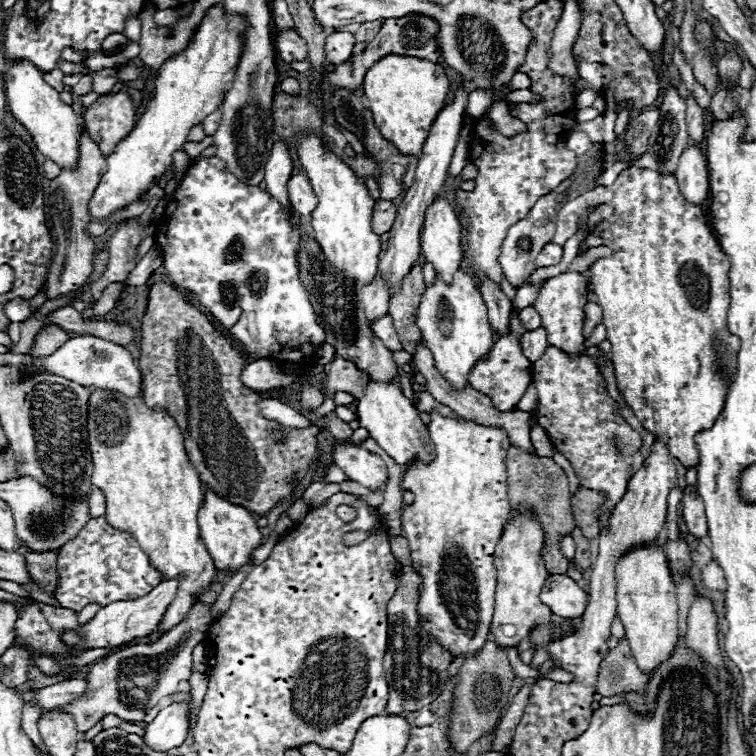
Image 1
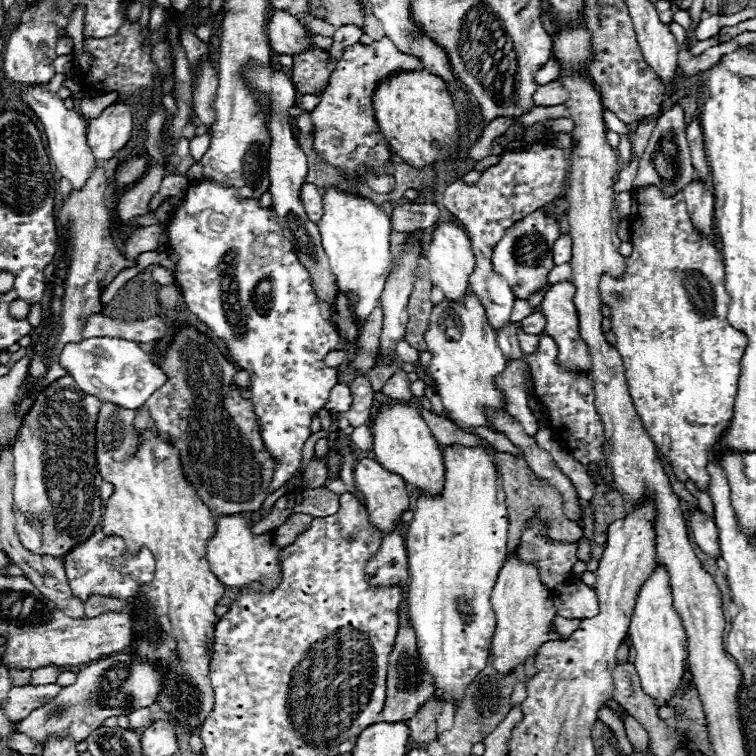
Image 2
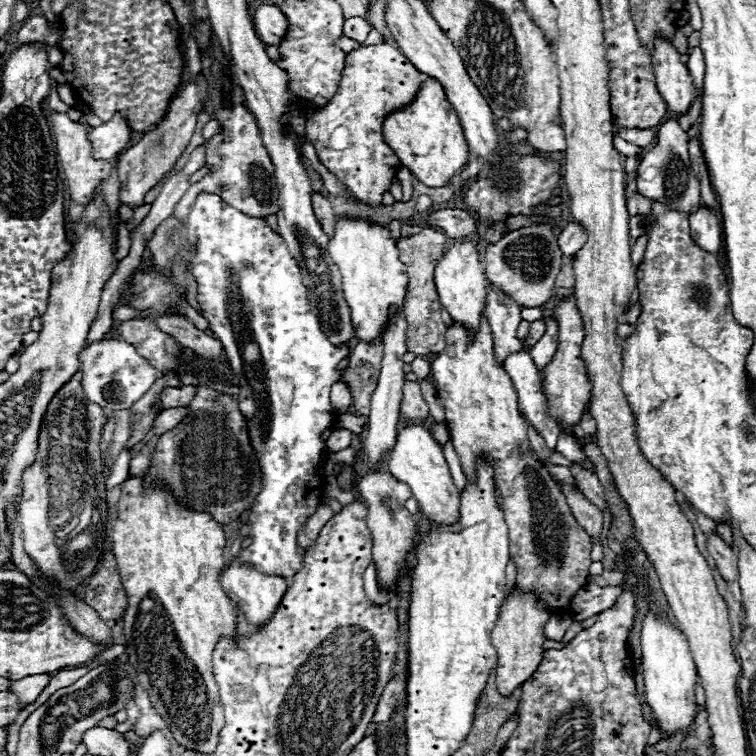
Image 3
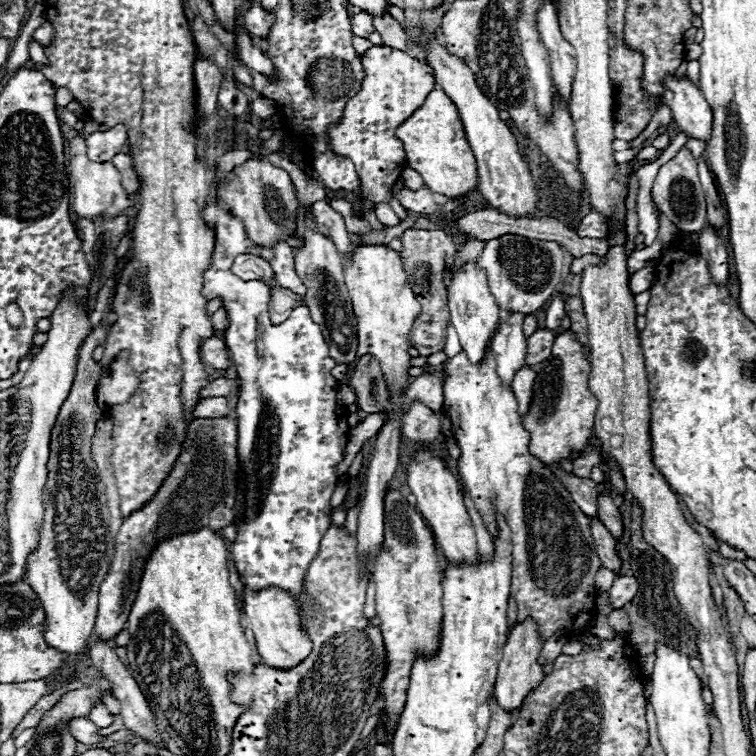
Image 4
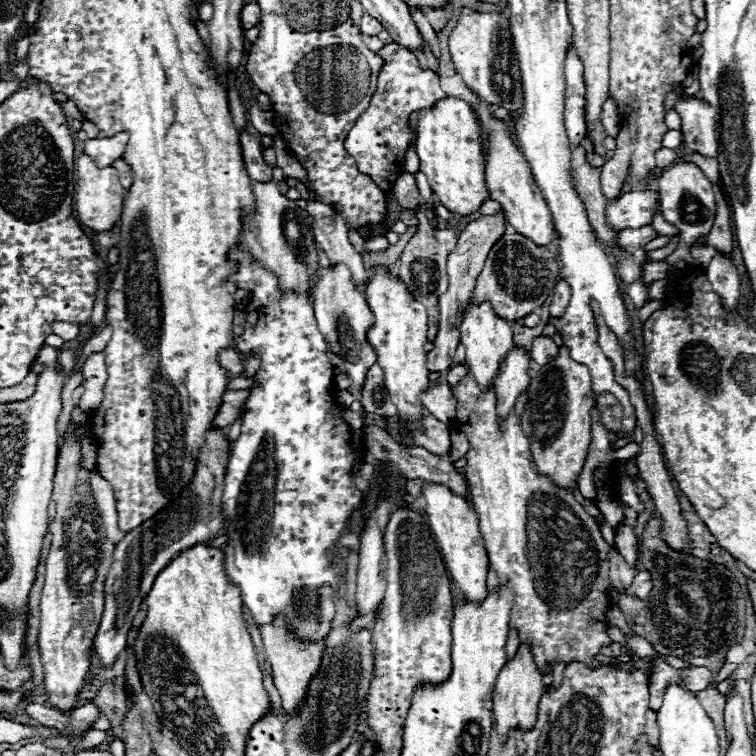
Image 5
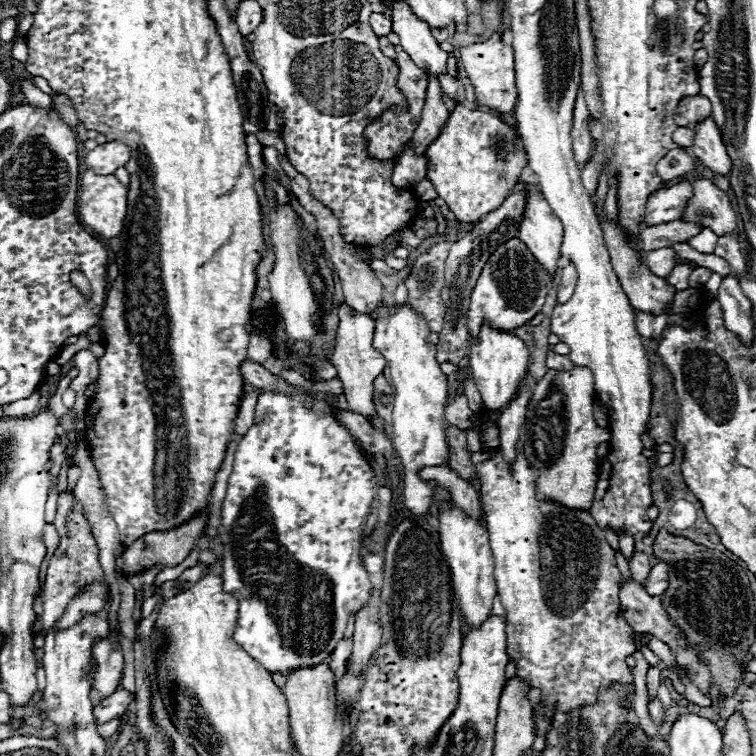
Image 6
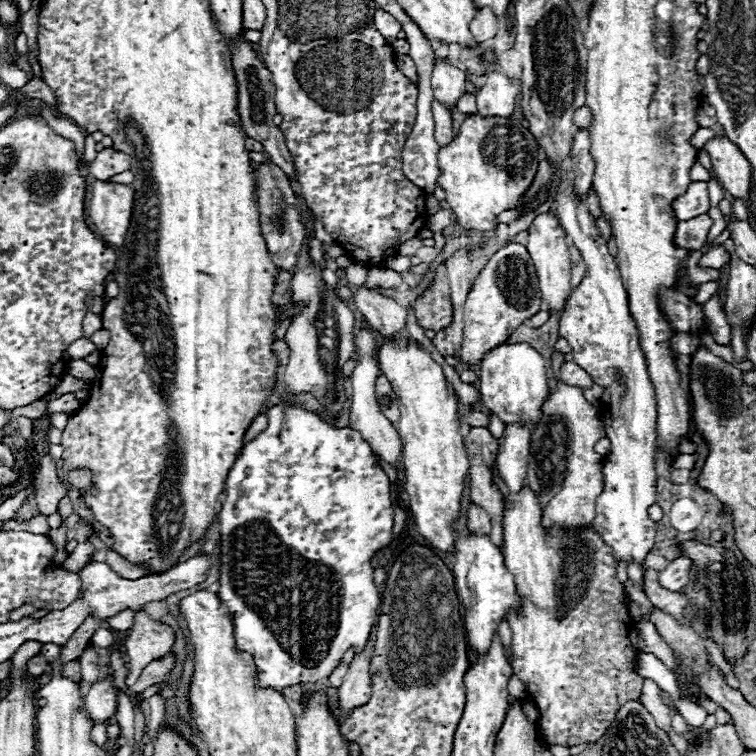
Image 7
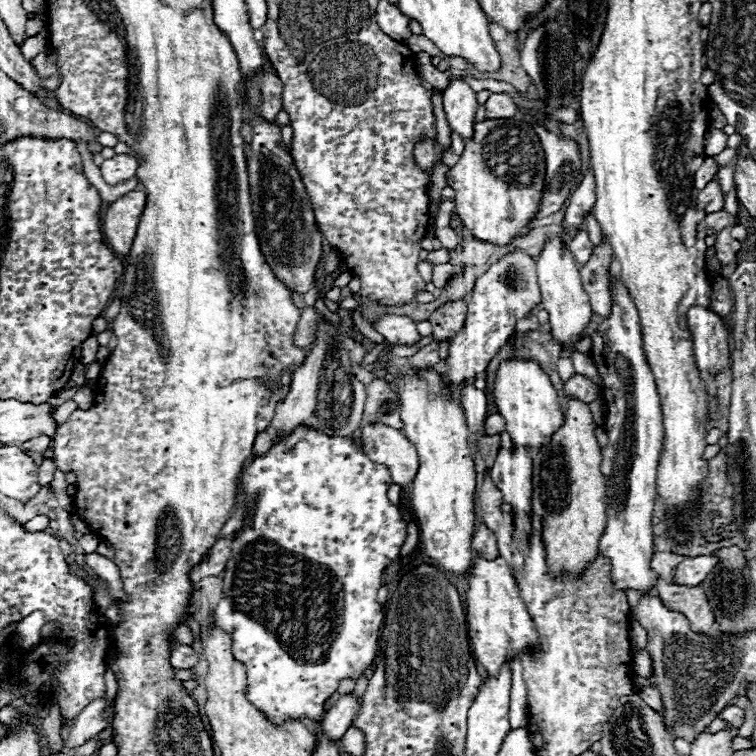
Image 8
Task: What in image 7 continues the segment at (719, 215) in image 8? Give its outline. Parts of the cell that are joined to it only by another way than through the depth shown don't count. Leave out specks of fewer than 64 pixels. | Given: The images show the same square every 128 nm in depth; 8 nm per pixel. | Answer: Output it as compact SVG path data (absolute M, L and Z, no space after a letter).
M708 214L696 216L696 220L680 222L678 230L676 230L676 244L682 248L700 250L710 228L712 228L712 224L714 224L714 220Z

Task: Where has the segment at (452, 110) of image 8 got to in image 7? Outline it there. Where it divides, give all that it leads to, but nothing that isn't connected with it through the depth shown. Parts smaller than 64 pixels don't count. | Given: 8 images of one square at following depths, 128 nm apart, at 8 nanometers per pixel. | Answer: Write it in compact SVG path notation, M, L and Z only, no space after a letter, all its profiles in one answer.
M436 62L432 72L432 90L434 90L434 100L442 102L452 112L458 106L458 98L466 92L464 70L454 68L448 62L444 64Z

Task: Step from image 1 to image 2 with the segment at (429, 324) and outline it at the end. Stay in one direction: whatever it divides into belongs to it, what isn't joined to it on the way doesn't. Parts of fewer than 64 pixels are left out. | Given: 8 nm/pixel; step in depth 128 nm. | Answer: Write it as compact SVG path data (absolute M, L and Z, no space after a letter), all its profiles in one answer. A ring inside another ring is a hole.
M468 294L464 298L464 304L442 302L440 306L434 306L432 316L430 316L430 330L426 332L426 344L428 344L428 350L432 352L432 360L428 364L428 374L432 376L432 380L436 384L436 392L442 398L448 418L460 430L478 428L478 426L486 426L486 428L494 430L492 424L488 422L484 410L492 408L496 412L500 412L500 410L506 412L504 394L494 384L496 376L502 374L502 370L506 368L506 360L498 348L496 332L490 328L486 310L480 304L480 300L474 294ZM444 322L452 322L452 324L460 326L458 340L446 336Z

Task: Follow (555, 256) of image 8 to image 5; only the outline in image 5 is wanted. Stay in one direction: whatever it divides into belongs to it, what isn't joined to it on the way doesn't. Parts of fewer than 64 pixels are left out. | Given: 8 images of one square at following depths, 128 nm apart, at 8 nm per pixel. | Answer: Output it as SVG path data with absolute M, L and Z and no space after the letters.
M478 98L478 104L474 106L474 112L478 114L484 134L488 136L488 142L484 144L484 148L486 148L486 186L488 186L490 198L500 202L510 226L514 226L514 230L518 234L530 238L538 246L548 248L554 240L554 220L542 198L540 188L536 186L536 180L528 168L528 162L524 160L516 142L510 138L504 122L494 120L490 116L490 110L486 108L486 104L480 98Z

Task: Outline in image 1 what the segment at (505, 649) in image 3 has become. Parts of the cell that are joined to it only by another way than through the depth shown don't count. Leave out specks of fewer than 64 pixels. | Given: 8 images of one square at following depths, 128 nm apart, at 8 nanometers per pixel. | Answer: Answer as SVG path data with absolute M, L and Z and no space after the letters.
M516 514L506 522L502 532L502 540L496 546L494 566L496 566L496 610L490 626L490 634L500 648L518 646L528 634L542 624L552 620L552 612L548 606L540 602L540 592L544 580L550 576L544 560L540 558L540 550L544 544L544 532L536 518L528 518L524 514Z

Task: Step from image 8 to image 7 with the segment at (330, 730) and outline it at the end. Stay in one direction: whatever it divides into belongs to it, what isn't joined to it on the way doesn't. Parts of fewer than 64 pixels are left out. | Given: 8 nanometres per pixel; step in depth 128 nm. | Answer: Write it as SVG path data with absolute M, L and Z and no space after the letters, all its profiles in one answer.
M356 654L354 662L344 676L342 686L338 688L338 708L350 716L354 708L364 706L370 700L372 692L372 674L370 674L370 660L366 654Z

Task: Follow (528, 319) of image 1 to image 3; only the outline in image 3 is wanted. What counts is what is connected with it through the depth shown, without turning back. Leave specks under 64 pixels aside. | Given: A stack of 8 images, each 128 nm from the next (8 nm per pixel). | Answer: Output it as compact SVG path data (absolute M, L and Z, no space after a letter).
M544 318L542 320L536 320L530 324L530 334L526 338L526 350L530 350L546 332L546 324L544 324Z

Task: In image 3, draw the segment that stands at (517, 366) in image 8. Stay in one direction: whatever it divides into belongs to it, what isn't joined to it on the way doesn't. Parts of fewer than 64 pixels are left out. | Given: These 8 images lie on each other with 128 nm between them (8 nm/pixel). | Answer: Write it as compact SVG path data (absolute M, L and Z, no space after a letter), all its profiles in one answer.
M454 242L450 250L438 260L434 282L436 282L436 292L440 296L440 302L448 310L452 320L464 326L470 334L476 334L480 328L480 318L484 314L486 296L488 296L488 280L480 264L478 250L470 242Z

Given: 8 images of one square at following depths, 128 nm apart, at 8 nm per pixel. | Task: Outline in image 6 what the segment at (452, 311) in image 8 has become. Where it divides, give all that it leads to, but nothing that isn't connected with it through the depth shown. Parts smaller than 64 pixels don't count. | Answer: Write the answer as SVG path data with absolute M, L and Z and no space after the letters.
M440 242L426 254L420 254L412 264L412 274L406 278L408 304L426 318L432 332L440 332L444 324L444 302L440 290L444 286L444 260L452 242Z

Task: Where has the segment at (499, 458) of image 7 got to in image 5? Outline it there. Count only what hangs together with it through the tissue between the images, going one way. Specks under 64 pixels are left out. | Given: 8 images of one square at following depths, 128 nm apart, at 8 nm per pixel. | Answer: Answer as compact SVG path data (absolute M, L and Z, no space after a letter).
M514 348L512 352L508 352L504 366L502 366L502 372L494 380L494 390L496 390L496 398L498 398L498 416L500 418L508 416L514 410L518 396L522 392L526 392L526 388L530 384L528 368L530 368L530 358L524 350Z

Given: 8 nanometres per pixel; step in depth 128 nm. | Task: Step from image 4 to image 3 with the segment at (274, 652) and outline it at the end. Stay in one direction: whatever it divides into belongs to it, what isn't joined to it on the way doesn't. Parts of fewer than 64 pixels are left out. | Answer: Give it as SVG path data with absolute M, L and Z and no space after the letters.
M232 562L230 566L224 568L224 572L222 572L222 586L224 586L226 594L230 596L230 600L238 606L238 610L244 612L248 624L254 626L254 628L264 626L274 616L276 608L280 606L280 602L282 602L282 598L284 598L284 594L288 590L288 582L284 578L254 572L254 568L240 566L238 562Z

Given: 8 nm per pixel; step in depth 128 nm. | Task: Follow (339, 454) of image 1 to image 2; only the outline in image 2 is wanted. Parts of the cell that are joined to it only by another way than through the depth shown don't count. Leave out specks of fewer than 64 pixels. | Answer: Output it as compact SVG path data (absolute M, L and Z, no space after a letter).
M362 458L356 464L356 470L354 470L354 484L356 484L356 490L360 490L362 496L364 496L364 504L368 508L368 516L370 516L368 518L370 524L376 526L382 534L390 534L394 530L394 526L398 522L402 522L402 514L410 506L410 496L408 496L406 482L400 476L382 468L376 460Z

